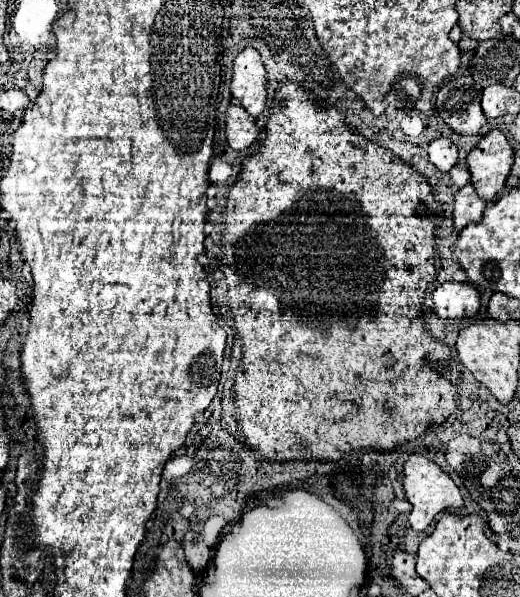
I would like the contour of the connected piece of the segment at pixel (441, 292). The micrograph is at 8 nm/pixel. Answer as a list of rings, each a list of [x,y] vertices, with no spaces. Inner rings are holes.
[[[442,283],[434,291],[434,311],[444,319],[474,317],[480,309],[480,293],[470,283]]]

